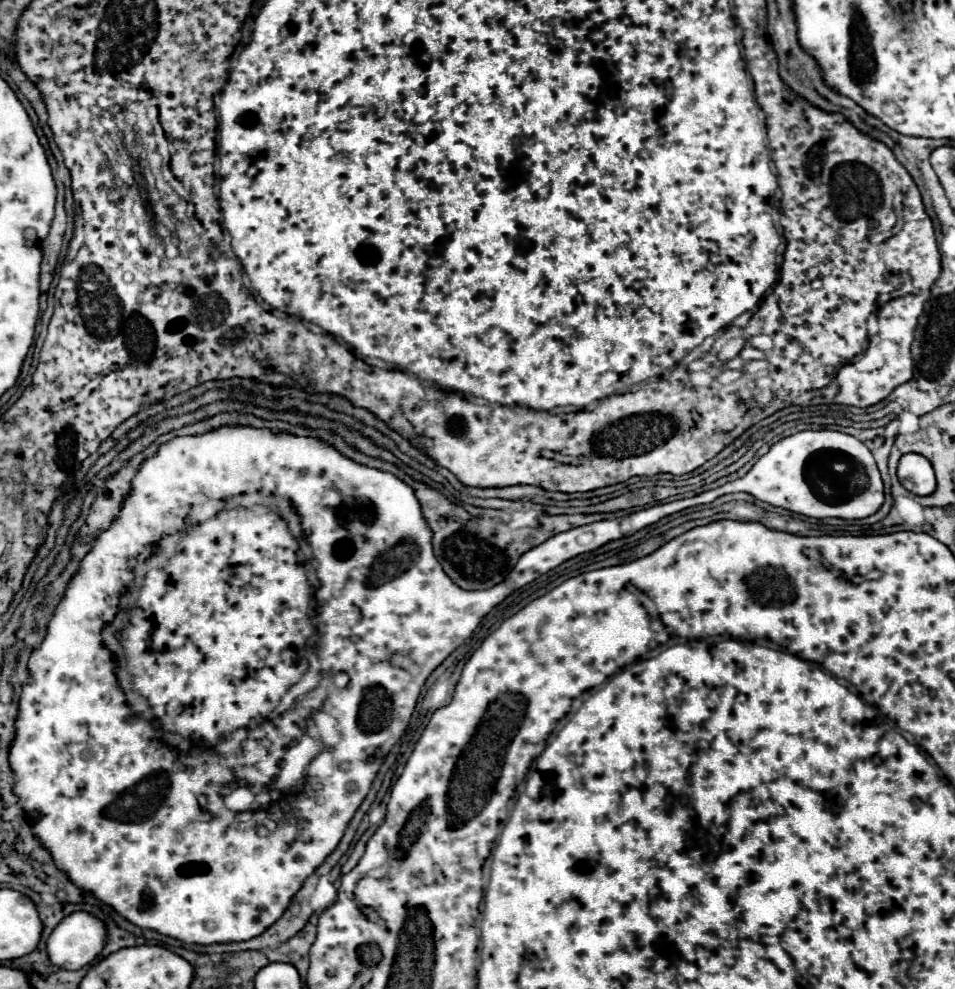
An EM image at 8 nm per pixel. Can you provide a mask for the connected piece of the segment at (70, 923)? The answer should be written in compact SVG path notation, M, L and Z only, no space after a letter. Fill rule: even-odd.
M74 911L66 919L60 921L60 925L52 931L52 935L46 941L50 961L60 969L82 969L90 965L106 947L108 931L102 919L86 913L86 911Z

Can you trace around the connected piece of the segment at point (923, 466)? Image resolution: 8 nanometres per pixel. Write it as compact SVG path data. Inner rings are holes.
M906 453L898 463L898 479L914 495L930 495L936 489L934 469L924 455Z

